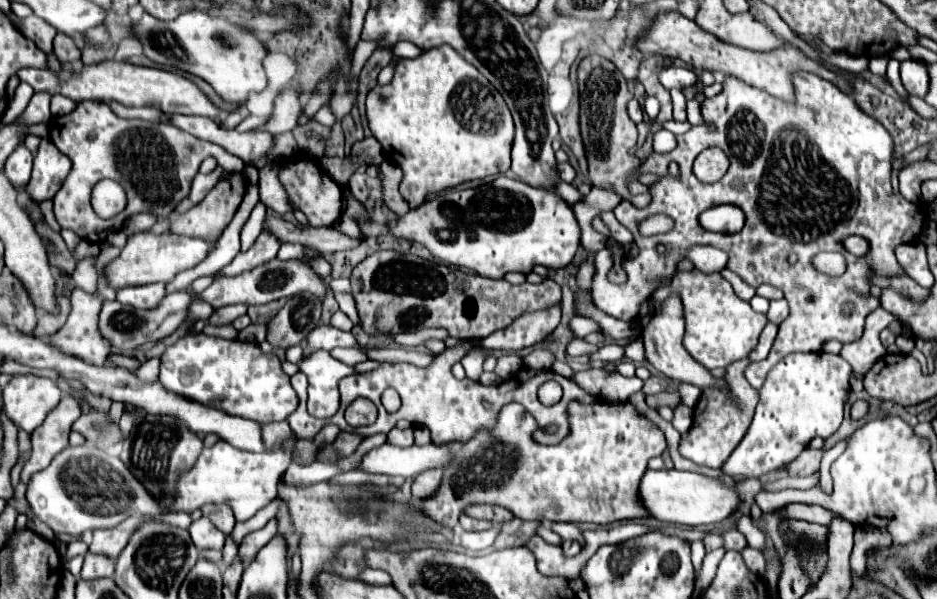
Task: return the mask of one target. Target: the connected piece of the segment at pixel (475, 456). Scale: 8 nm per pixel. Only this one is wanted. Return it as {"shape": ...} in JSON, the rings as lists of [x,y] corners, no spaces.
{"shape":[[[603,402],[593,406],[569,404],[569,420],[571,436],[567,436],[567,440],[559,442],[557,446],[539,446],[531,440],[531,432],[535,430],[533,416],[521,404],[507,404],[499,414],[495,432],[481,432],[475,436],[475,440],[469,440],[459,448],[455,464],[443,472],[439,492],[423,502],[423,510],[433,520],[449,528],[457,524],[463,506],[471,502],[499,504],[523,520],[611,524],[617,520],[651,518],[651,512],[641,500],[639,484],[647,470],[647,462],[653,456],[661,456],[667,448],[663,432],[641,416],[629,402]]]}

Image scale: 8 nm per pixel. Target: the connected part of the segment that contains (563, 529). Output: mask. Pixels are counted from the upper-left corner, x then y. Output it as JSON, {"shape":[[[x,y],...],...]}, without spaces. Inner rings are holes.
{"shape":[[[551,524],[551,528],[559,534],[559,536],[571,536],[573,540],[577,540],[581,544],[581,548],[585,548],[585,538],[583,538],[583,532],[573,526],[573,524]]]}

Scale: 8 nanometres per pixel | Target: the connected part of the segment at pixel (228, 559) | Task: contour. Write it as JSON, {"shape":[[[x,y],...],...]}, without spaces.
{"shape":[[[227,536],[227,542],[225,542],[225,546],[223,546],[223,560],[221,560],[221,566],[231,566],[233,564],[233,560],[235,560],[235,556],[237,556],[237,544]]]}

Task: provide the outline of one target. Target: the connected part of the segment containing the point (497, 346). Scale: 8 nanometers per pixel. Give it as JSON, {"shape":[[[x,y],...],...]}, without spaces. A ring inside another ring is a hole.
{"shape":[[[561,306],[543,310],[543,312],[523,314],[511,326],[499,332],[493,332],[491,336],[479,340],[477,344],[485,350],[517,352],[541,342],[547,334],[551,334],[559,326],[559,322],[561,322]]]}

